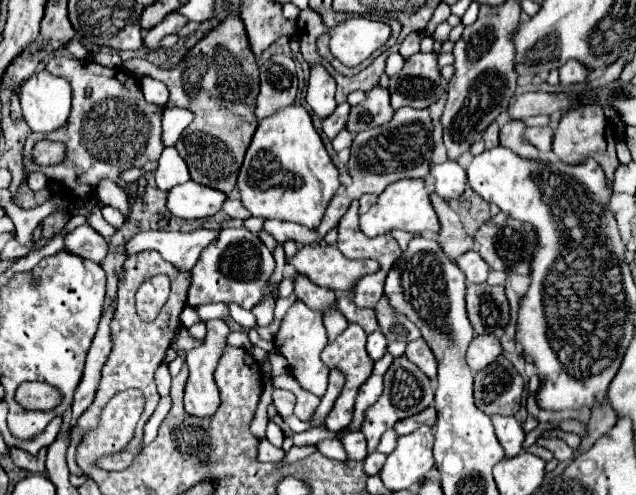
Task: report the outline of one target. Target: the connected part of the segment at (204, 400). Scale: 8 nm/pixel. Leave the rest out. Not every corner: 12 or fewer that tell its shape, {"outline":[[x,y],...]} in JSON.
{"outline":[[208,320],[206,342],[186,352],[184,408],[198,418],[218,410],[214,368],[230,328]]}

